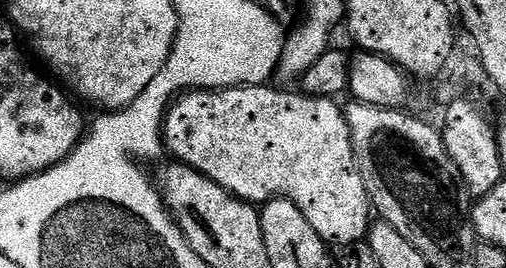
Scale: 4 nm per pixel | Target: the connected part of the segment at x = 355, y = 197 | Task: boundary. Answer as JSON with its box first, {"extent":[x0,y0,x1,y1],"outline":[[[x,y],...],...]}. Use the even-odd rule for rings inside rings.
{"extent":[163,85,373,249],"outline":[[[271,85],[261,87],[228,87],[226,89],[196,89],[190,93],[183,93],[172,102],[163,125],[163,138],[168,152],[172,151],[174,158],[180,163],[187,163],[195,171],[200,171],[205,177],[217,181],[229,193],[247,203],[262,205],[272,199],[288,199],[305,213],[305,221],[313,225],[313,229],[321,236],[324,243],[334,245],[339,249],[347,249],[352,245],[359,245],[368,238],[373,226],[373,208],[371,199],[367,196],[367,187],[355,166],[355,150],[351,144],[351,126],[342,106],[338,107],[335,99],[317,99],[306,93],[294,95],[291,91],[274,91]]]}

